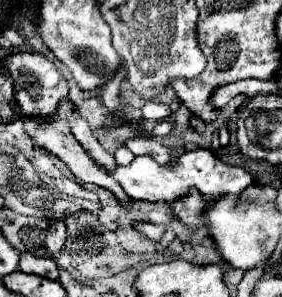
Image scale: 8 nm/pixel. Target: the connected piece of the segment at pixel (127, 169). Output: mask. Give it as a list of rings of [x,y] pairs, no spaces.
[[[204,148],[194,150],[194,152],[186,150],[174,168],[160,166],[160,164],[156,164],[154,158],[142,155],[136,156],[127,166],[119,165],[114,170],[106,170],[106,172],[114,180],[118,180],[118,184],[124,188],[124,192],[132,200],[150,200],[150,202],[178,200],[180,196],[188,194],[188,188],[192,188],[192,186],[196,186],[202,196],[212,200],[222,194],[240,194],[244,188],[248,188],[252,184],[252,176],[244,168],[224,164],[210,150],[204,150]]]

